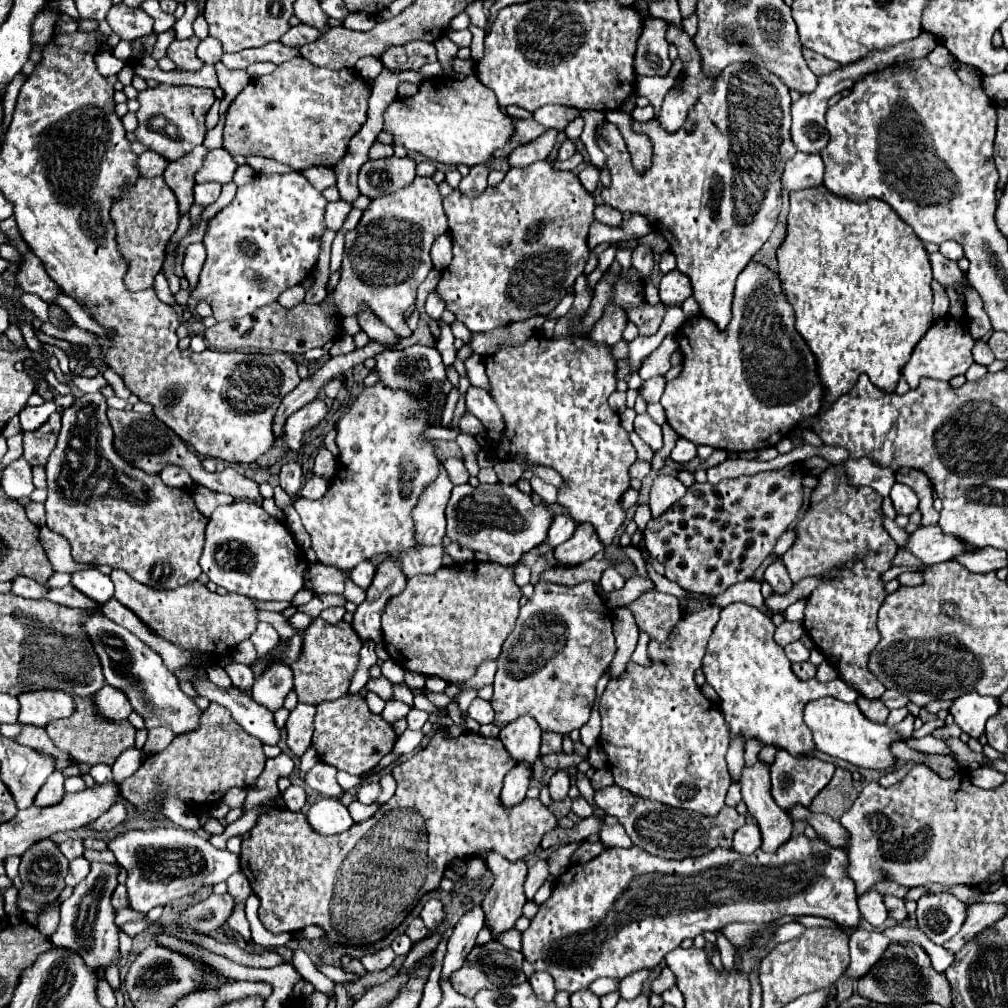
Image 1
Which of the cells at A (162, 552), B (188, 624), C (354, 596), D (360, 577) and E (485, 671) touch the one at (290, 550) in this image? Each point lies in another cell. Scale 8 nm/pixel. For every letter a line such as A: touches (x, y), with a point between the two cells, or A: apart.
A: touches (203, 546)
B: touches (241, 595)
C: apart
D: apart
E: apart

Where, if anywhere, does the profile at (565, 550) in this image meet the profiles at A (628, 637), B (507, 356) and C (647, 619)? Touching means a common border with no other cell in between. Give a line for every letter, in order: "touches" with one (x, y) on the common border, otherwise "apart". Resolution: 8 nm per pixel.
A: apart
B: touches (594, 532)
C: apart

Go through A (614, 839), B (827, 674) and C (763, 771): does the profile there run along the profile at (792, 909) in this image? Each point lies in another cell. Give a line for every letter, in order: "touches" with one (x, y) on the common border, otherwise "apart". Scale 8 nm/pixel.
A: touches (620, 847)
B: apart
C: touches (777, 848)

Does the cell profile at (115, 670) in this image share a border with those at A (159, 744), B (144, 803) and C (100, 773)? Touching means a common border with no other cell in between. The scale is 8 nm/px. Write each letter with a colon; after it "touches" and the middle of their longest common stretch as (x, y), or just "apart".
A: touches (164, 726)
B: touches (193, 730)
C: apart

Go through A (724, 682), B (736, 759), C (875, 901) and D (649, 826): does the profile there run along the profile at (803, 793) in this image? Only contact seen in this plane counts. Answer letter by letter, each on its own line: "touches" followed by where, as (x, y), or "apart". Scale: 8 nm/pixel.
A: touches (794, 755)
B: apart
C: apart
D: apart

